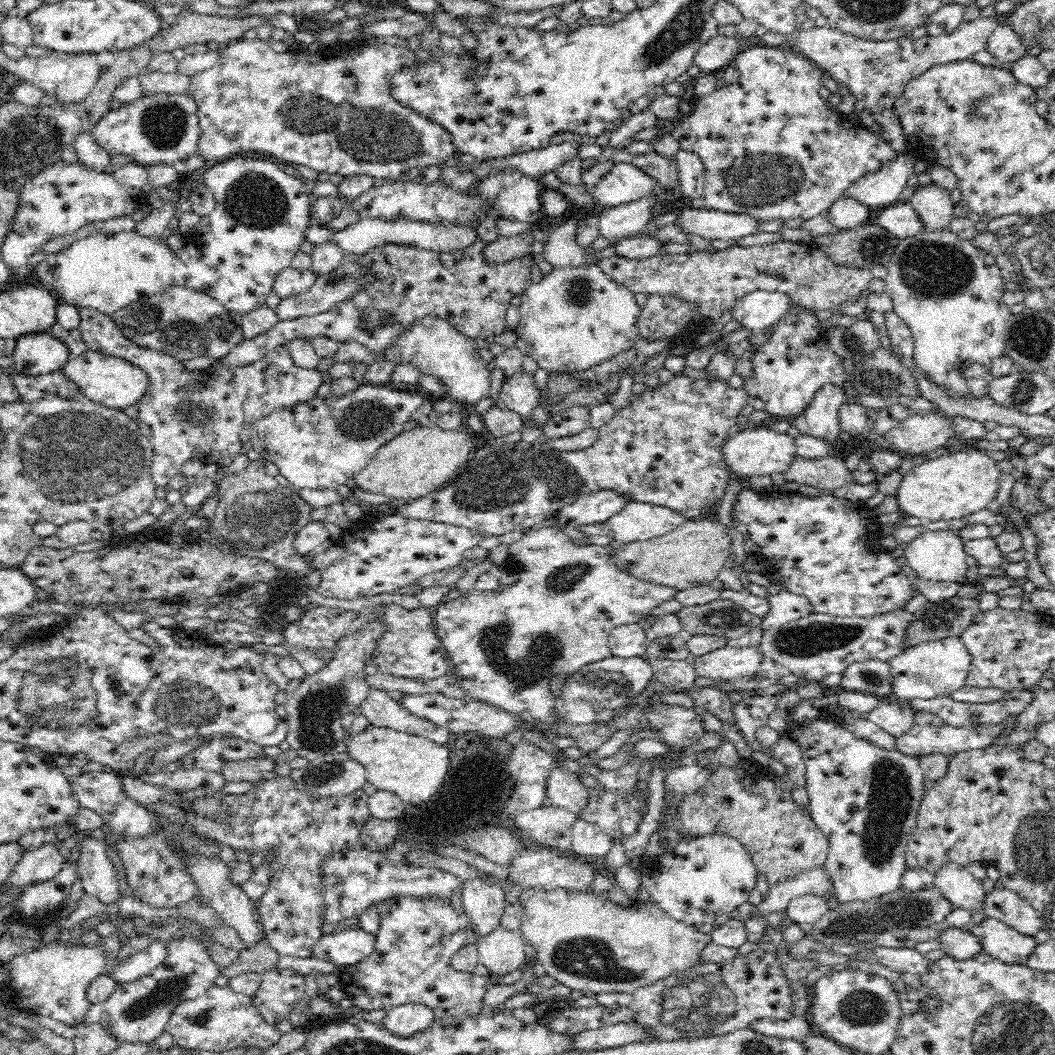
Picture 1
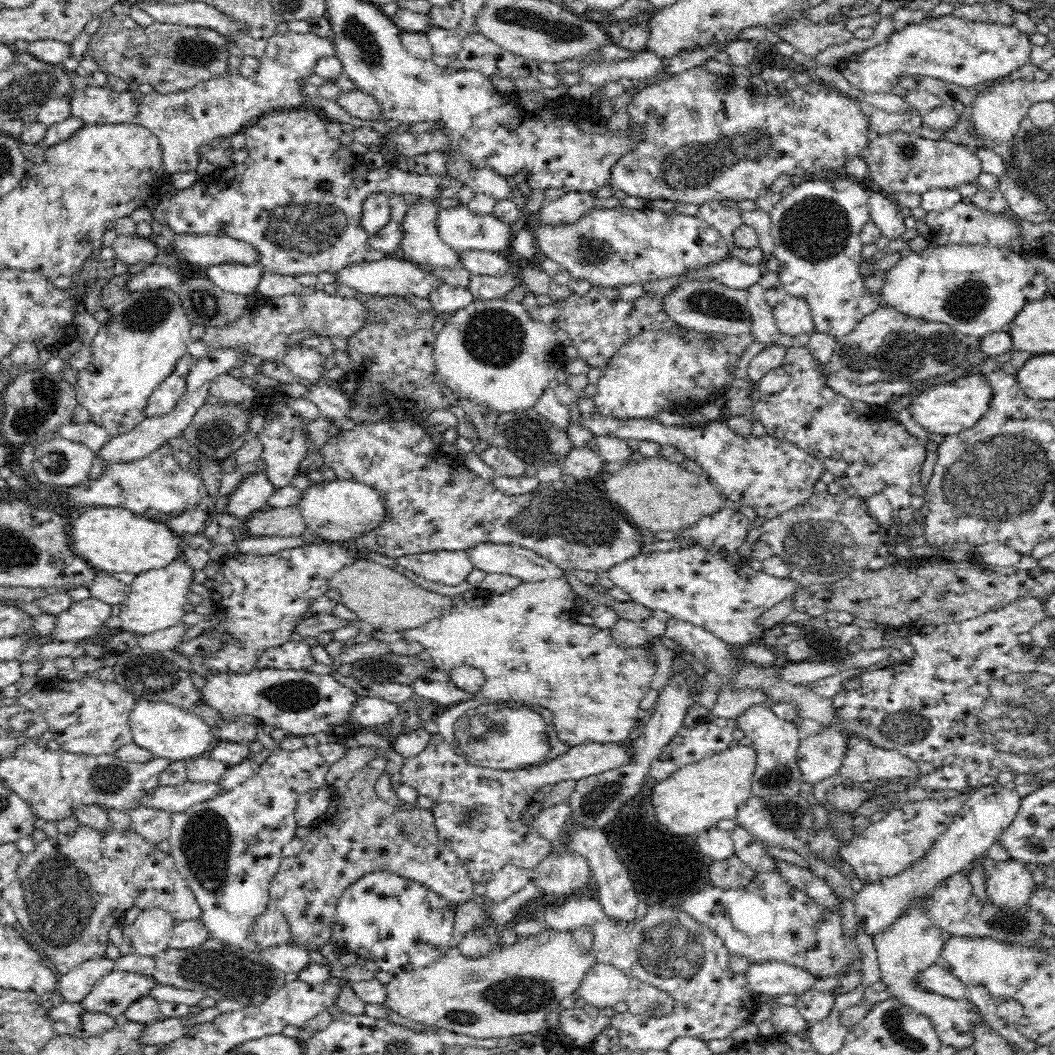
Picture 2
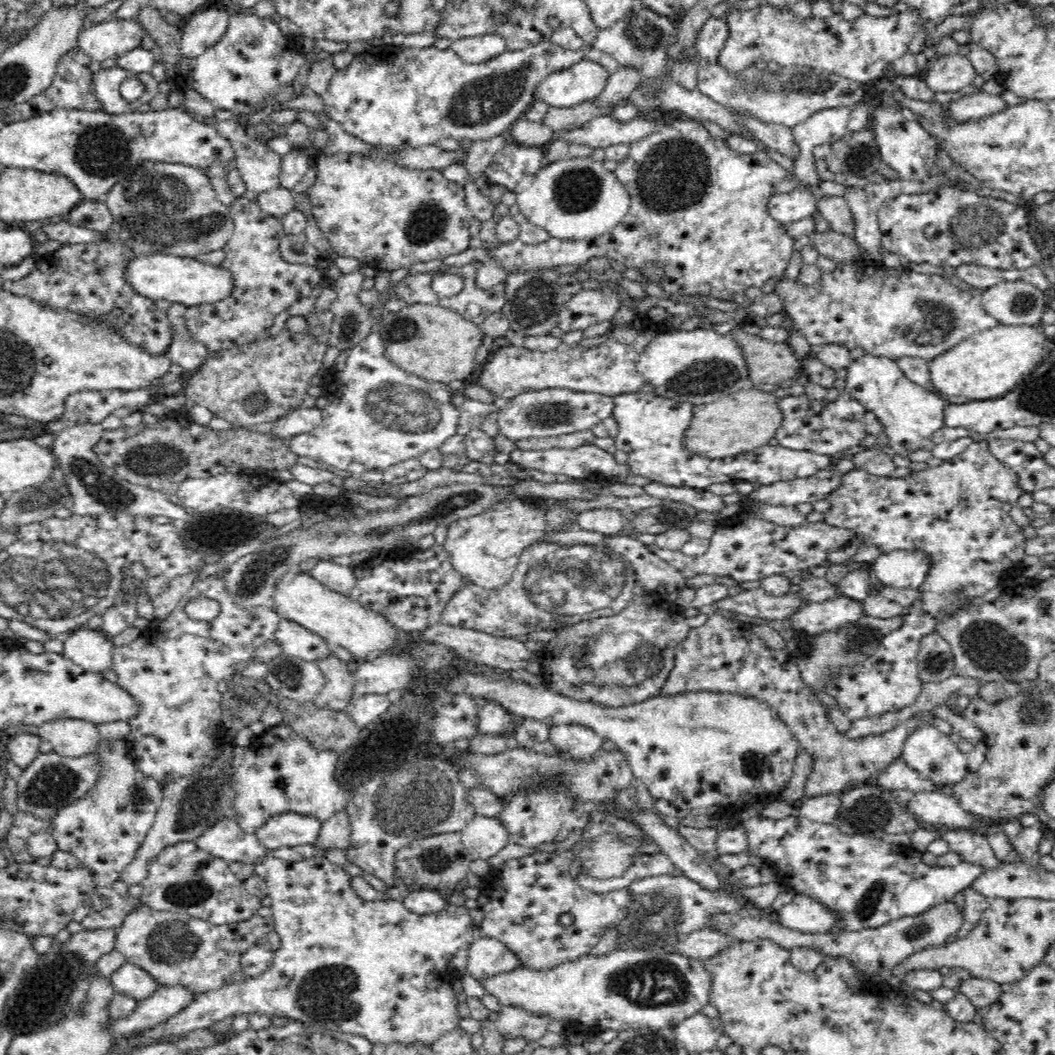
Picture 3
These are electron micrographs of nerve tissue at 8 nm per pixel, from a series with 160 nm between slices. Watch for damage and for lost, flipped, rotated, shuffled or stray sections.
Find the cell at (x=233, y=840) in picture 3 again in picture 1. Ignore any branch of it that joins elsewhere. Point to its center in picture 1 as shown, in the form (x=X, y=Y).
(x=156, y=953)

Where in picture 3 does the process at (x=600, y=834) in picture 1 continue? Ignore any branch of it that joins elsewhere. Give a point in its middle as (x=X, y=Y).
(x=580, y=744)

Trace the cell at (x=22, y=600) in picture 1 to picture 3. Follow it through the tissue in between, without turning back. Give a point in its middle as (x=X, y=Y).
(x=13, y=465)

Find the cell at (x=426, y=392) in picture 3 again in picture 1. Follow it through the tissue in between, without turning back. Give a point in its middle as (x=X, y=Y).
(x=380, y=554)

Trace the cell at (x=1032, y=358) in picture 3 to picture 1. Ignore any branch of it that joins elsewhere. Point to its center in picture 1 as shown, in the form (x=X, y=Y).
(x=950, y=487)

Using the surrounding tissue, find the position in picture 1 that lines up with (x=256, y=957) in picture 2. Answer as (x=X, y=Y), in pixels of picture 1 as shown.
(x=841, y=902)

